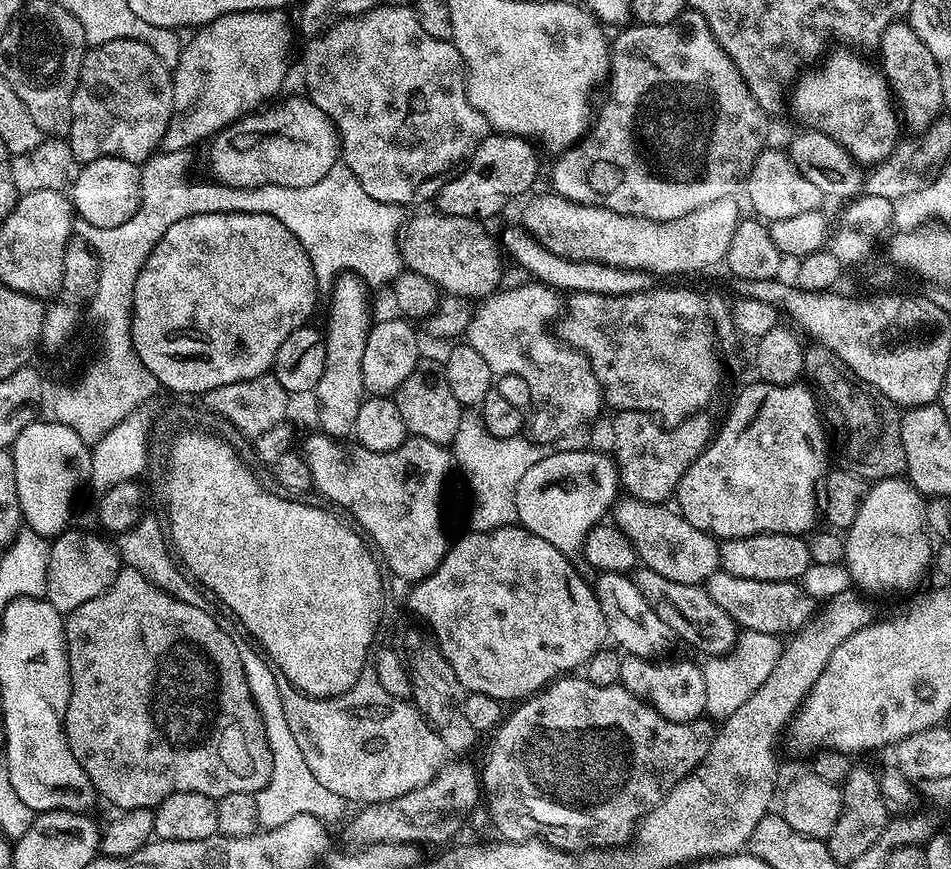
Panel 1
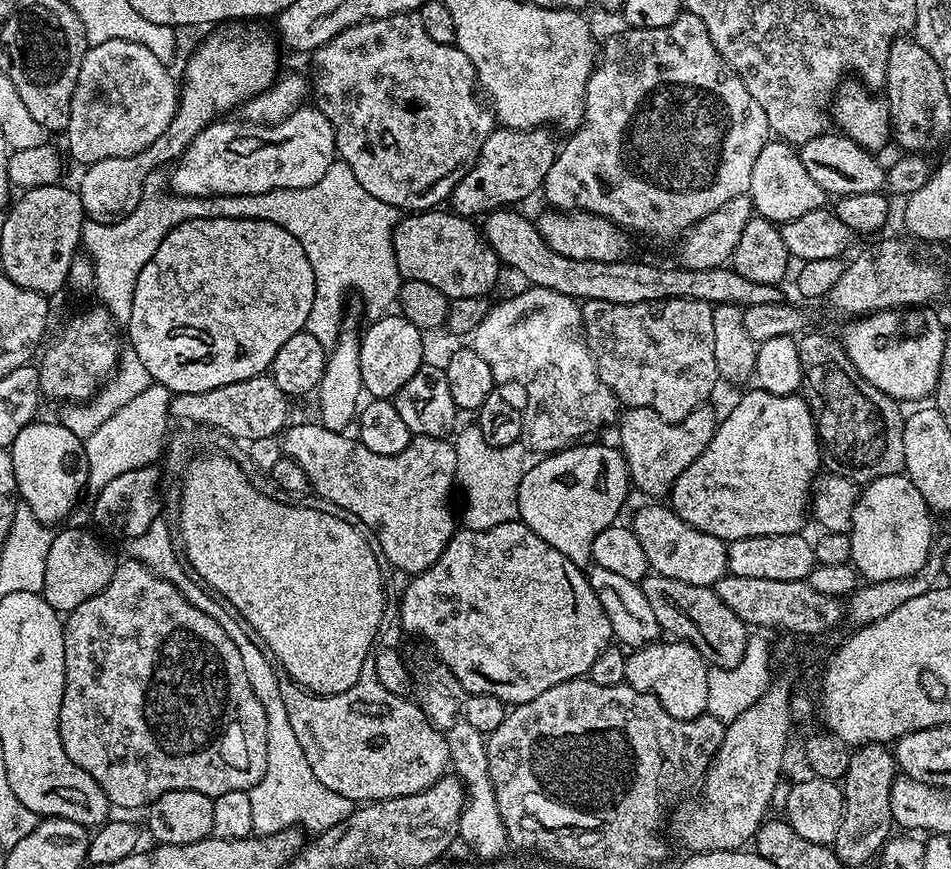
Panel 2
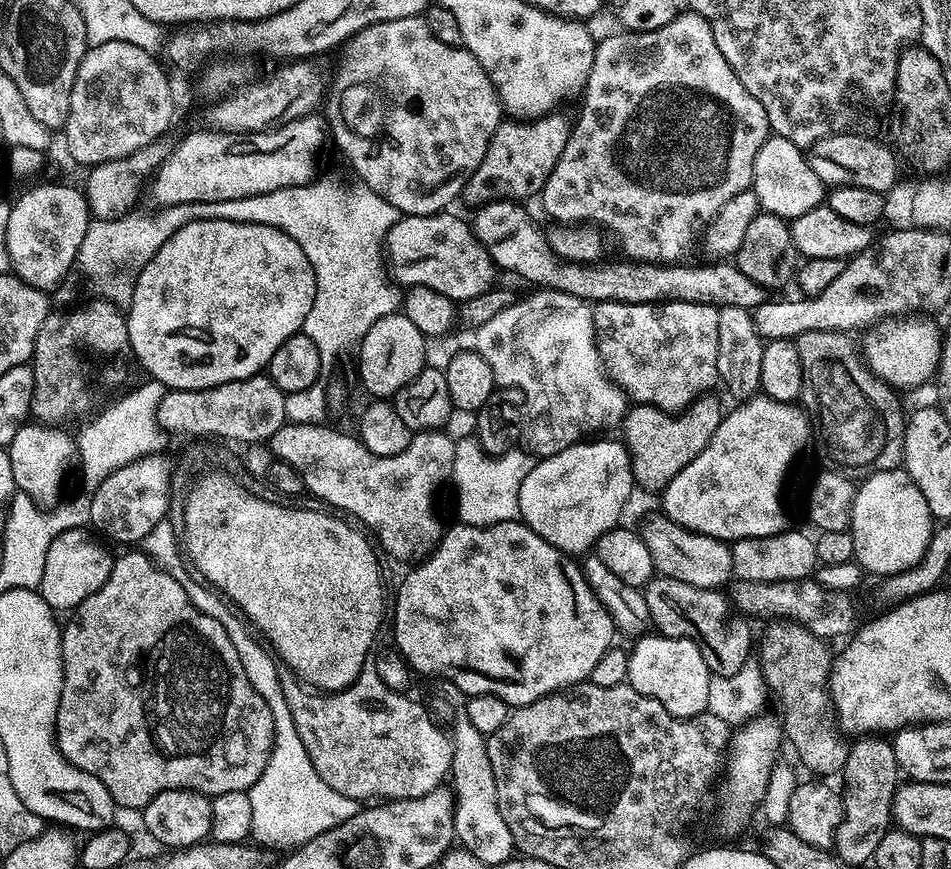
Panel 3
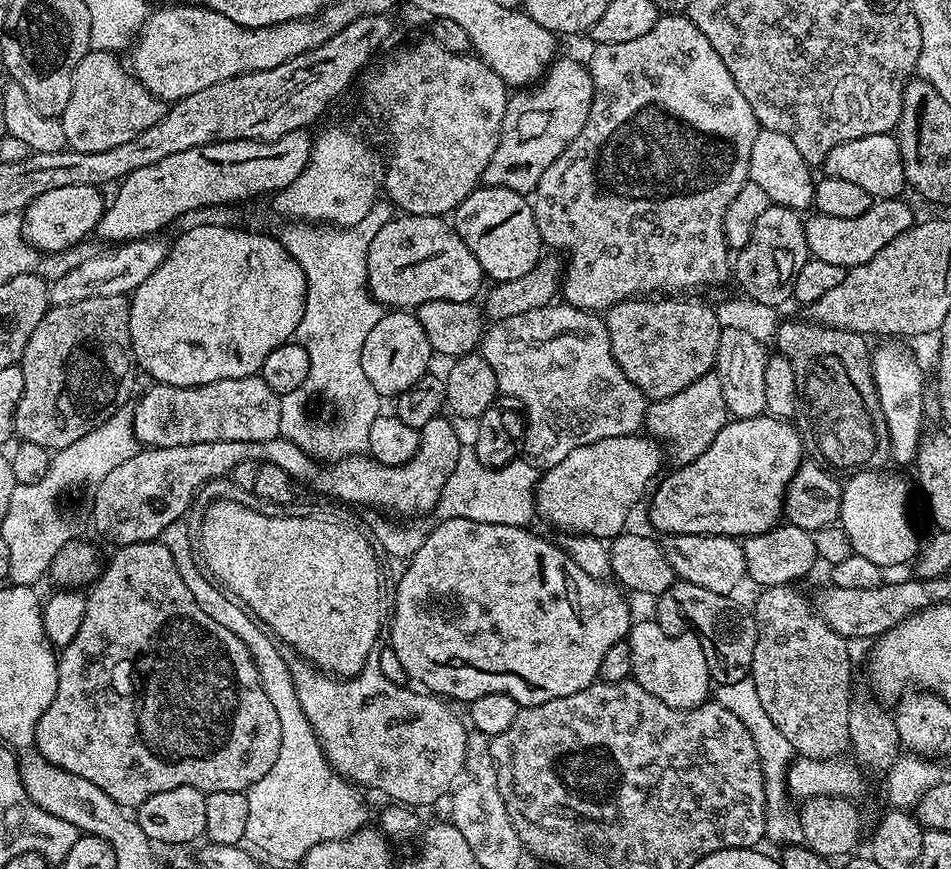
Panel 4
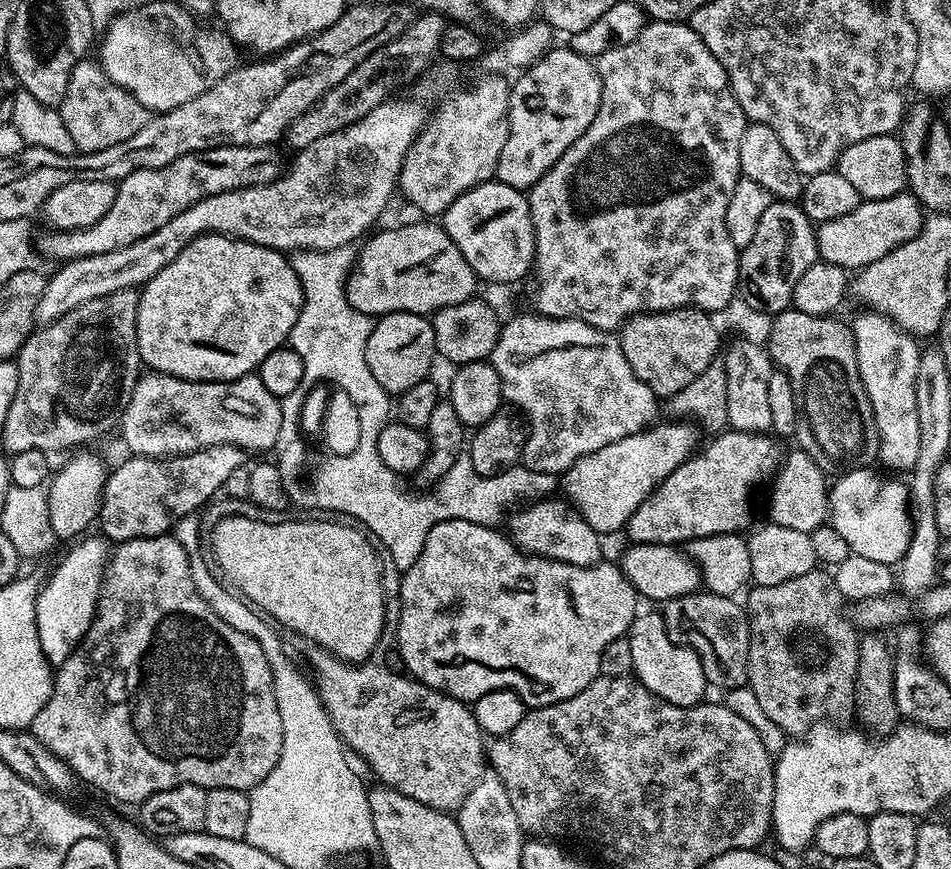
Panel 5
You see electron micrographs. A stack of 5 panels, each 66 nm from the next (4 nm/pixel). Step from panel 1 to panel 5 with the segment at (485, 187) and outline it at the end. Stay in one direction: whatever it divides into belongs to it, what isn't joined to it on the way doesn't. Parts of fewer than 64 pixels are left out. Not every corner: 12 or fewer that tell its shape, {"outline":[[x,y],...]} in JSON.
{"outline":[[571,46],[511,81],[495,179],[530,190],[586,134],[602,78]]}

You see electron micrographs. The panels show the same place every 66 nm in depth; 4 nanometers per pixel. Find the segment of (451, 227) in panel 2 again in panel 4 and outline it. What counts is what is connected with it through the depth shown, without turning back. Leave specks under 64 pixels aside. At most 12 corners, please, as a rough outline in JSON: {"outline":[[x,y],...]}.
{"outline":[[400,214],[370,242],[389,309],[472,302],[478,258],[447,219]]}

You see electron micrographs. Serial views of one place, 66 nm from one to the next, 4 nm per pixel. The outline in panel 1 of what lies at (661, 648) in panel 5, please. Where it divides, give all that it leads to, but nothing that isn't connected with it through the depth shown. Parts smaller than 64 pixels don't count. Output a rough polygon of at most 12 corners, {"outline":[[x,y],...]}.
{"outline":[[625,655],[620,684],[668,720],[705,715],[698,663]]}

